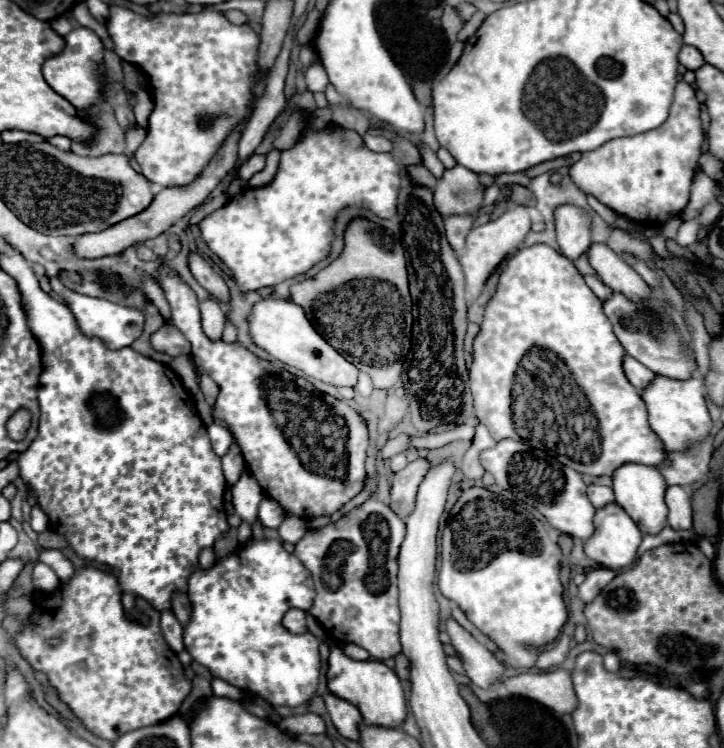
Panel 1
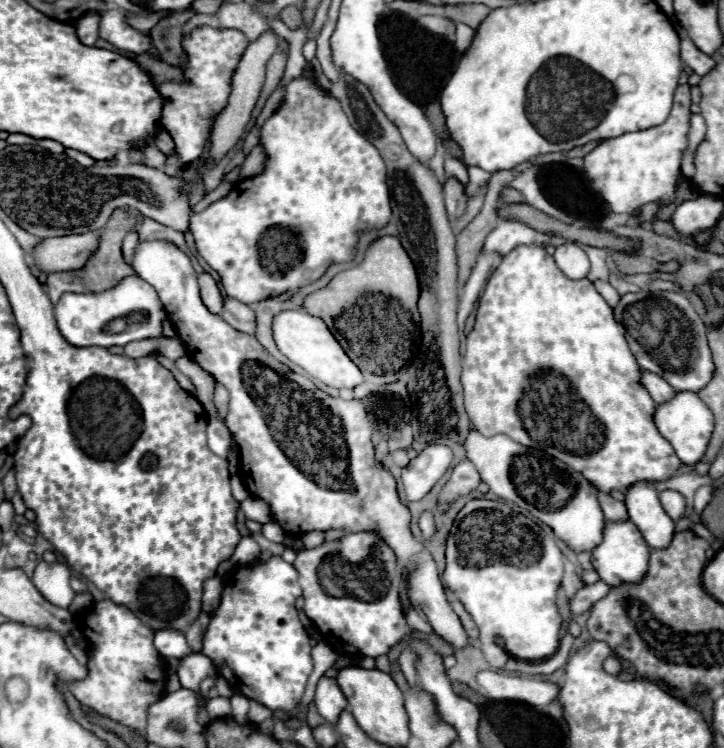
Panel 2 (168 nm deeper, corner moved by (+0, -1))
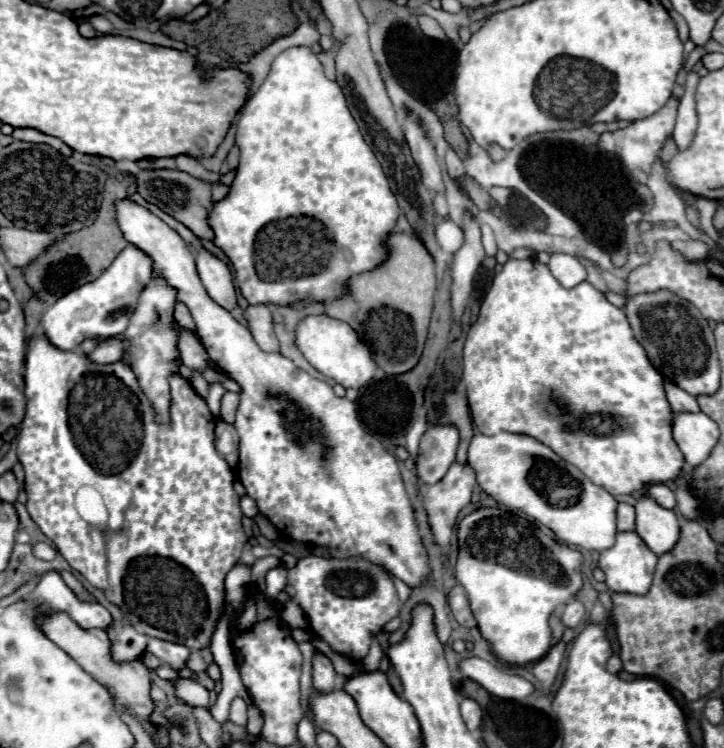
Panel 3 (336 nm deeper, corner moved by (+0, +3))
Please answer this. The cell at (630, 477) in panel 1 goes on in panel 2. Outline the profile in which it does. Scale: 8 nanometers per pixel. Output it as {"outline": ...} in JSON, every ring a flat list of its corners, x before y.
{"outline":[[634,482,626,490,628,518,638,526,650,548,666,548,674,536,674,522,664,512,652,482]]}

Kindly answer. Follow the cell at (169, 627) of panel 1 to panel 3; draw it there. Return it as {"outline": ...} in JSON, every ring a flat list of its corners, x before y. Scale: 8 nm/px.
{"outline":[[152,638,148,642,148,652,152,652,162,664,170,666,172,670,182,670,186,666,186,660,190,656,190,650,184,648,182,644,172,644,166,640,156,640]]}

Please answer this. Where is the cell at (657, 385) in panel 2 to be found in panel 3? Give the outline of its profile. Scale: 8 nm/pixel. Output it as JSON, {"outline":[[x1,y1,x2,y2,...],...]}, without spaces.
{"outline":[[666,384,664,388,666,388,666,396,668,396,668,402,674,412,700,412,698,402,692,394,684,392,676,384]]}

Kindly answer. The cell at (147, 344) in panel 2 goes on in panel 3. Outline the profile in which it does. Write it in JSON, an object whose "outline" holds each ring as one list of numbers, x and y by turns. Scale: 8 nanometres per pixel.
{"outline":[[106,340,98,344,90,354,86,354,86,358,94,364,112,364,122,358,122,352,124,350,122,350,120,340]]}

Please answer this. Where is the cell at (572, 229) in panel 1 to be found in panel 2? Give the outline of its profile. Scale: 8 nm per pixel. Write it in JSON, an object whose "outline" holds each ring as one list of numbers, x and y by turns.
{"outline":[[566,242,560,244,554,252,554,260,558,264,558,268,572,280,580,280,586,278,588,270,590,270,590,260,586,256,586,252,576,244,576,242]]}

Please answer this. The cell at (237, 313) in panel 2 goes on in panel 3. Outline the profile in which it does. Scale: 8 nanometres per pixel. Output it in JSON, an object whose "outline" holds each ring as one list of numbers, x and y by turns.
{"outline":[[250,306,244,310,244,316,248,320,248,328,256,340,256,344,264,352,278,352,278,340,272,330,272,316,268,306]]}

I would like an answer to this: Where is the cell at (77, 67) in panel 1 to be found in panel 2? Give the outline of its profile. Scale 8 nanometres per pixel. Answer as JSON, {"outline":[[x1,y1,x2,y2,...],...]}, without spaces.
{"outline":[[86,12,76,26,76,34,80,38,82,44,86,46,94,46,94,42,98,40,98,24,100,24,100,14,98,12]]}

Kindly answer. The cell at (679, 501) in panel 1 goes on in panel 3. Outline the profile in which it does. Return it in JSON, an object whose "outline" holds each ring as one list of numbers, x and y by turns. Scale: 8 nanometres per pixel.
{"outline":[[652,484,648,488,648,496,652,496,662,508,674,508,676,506,674,492,666,484]]}

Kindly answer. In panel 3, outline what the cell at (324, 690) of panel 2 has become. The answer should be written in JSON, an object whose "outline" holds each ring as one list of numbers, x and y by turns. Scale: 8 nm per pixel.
{"outline":[[314,652,314,656,312,656,314,688,318,692,332,692,332,688,336,688,334,678,336,678,336,670,334,670,330,658,324,656,322,652]]}

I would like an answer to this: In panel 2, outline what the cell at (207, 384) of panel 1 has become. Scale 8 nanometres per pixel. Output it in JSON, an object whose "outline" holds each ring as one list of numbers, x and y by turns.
{"outline":[[216,384,216,390,214,390,214,404,216,404,220,416,224,418,224,416,226,416,226,410,228,410,228,390,226,390,222,384]]}

